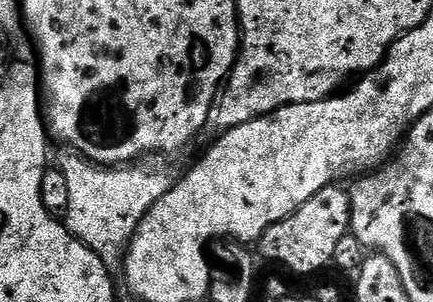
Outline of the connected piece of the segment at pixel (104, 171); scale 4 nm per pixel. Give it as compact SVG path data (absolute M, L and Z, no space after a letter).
M67 152L67 157L60 162L60 168L64 179L68 179L68 211L64 218L66 230L77 241L84 243L101 259L106 268L111 271L121 270L124 265L127 248L138 229L138 224L144 219L144 215L156 202L168 192L172 184L169 177L162 169L145 169L142 163L134 163L129 167L107 167L95 165L87 161L77 152Z

